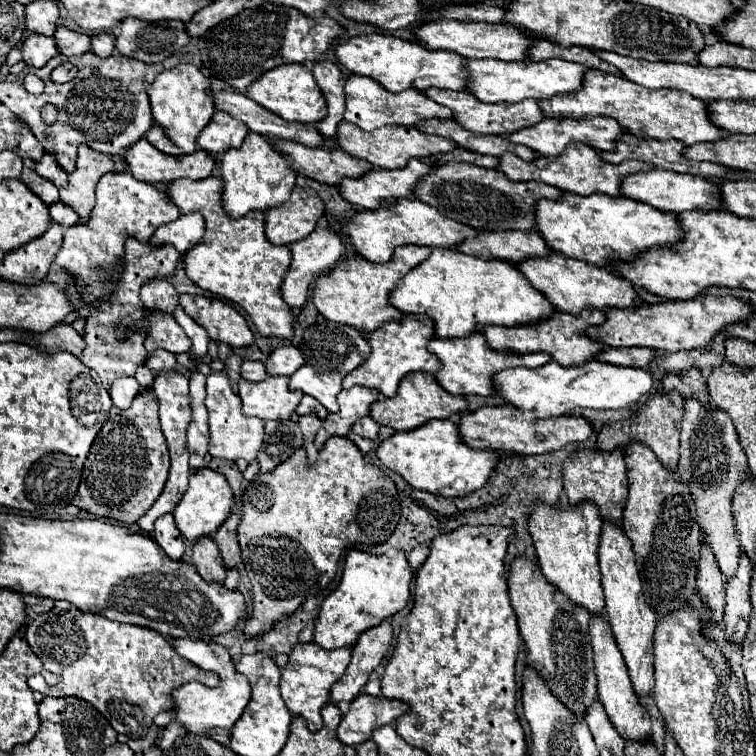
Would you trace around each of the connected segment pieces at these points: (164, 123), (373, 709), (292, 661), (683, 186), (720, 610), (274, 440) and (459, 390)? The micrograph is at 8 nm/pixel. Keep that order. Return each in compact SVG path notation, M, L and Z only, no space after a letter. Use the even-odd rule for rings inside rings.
M176 65L170 71L162 71L148 89L154 125L162 127L168 139L186 153L196 151L198 133L208 125L214 115L214 101L210 93L210 79L194 65Z
M360 693L350 703L348 713L342 715L342 721L336 729L338 741L344 745L360 745L372 737L374 729L382 725L392 725L406 711L408 705L404 701Z
M306 643L306 645L296 645L292 653L288 655L288 665L282 669L280 677L280 689L282 689L282 699L292 715L304 717L308 729L314 733L322 729L322 717L320 709L328 703L330 687L344 675L348 663L352 657L352 649L334 649L334 651L324 651L316 643Z
M652 167L646 173L634 173L634 175L626 175L622 179L622 195L634 201L642 201L652 205L658 211L666 211L666 213L682 213L682 211L692 211L692 209L702 209L702 211L710 211L710 209L720 209L720 193L718 187L698 175L682 175L682 173L674 173L668 169L658 169Z
M702 543L702 549L700 549L696 585L698 585L698 593L702 595L702 601L710 607L712 615L722 617L724 615L724 579L708 543Z
M268 421L264 443L258 451L260 473L268 473L302 447L302 433L294 421Z
M472 333L468 337L460 337L460 339L438 339L434 337L430 343L428 343L428 351L434 353L442 367L434 373L436 381L452 395L494 395L492 391L492 375L496 371L502 371L502 369L508 369L508 367L542 367L550 361L550 355L548 353L528 353L528 355L522 355L522 353L506 353L506 351L494 351L490 349L490 345L486 345L486 337L482 333Z

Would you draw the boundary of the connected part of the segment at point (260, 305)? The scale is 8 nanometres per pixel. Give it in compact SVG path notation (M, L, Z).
M206 177L200 181L176 179L168 185L166 195L180 213L200 213L206 223L204 237L184 255L186 275L202 289L216 293L236 305L240 305L264 337L292 337L294 315L280 297L280 283L290 265L290 249L268 243L264 235L264 213L252 211L240 219L230 219L220 205L222 181L218 177Z

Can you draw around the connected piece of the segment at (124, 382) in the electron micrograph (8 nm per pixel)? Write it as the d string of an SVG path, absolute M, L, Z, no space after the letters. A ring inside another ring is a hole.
M120 377L120 379L116 379L112 383L108 393L110 393L112 403L118 409L128 409L132 405L134 397L138 395L138 389L140 389L140 385L138 385L138 381L134 377Z

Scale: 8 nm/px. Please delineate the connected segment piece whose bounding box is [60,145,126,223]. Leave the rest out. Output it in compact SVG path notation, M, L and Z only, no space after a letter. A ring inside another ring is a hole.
M78 147L78 161L74 173L68 177L68 187L60 189L60 201L70 205L78 215L80 223L86 223L94 207L94 189L102 175L126 171L122 157L110 157L92 151L90 147Z

